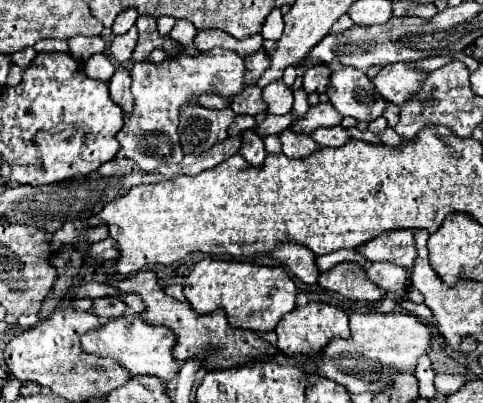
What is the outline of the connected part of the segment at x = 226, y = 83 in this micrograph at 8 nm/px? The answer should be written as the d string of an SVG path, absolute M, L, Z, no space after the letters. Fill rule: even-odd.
M214 47L198 55L178 53L166 57L162 63L140 61L132 65L132 95L134 111L124 119L122 129L116 133L116 141L126 159L132 159L144 173L152 173L158 165L180 163L184 153L178 141L178 117L180 109L190 103L198 103L198 95L210 93L224 99L232 99L242 93L246 65L244 59L228 49Z

